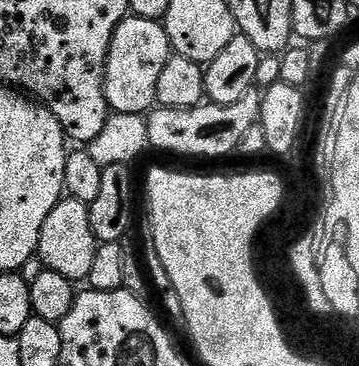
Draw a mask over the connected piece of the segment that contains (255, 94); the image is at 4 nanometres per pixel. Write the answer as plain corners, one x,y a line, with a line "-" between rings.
254,87
246,91
238,103
229,105
205,103
193,109
153,108
146,117
148,144
153,150
177,153
180,157
224,157
227,153
235,154
246,131
250,131
250,127
259,122
261,96
261,90

